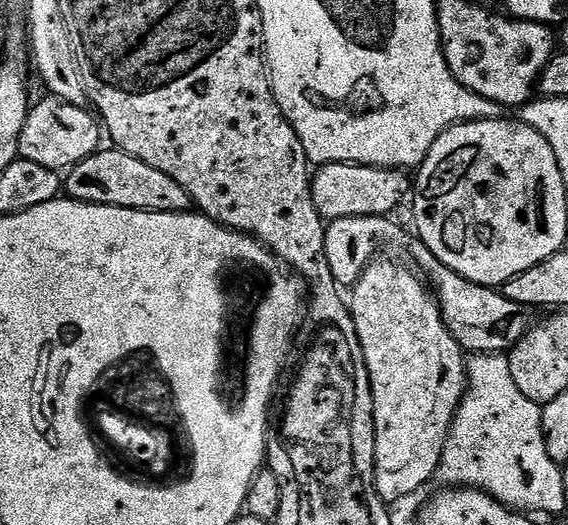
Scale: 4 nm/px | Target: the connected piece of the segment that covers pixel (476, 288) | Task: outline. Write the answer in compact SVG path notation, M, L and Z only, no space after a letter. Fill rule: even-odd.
M415 242L411 248L411 256L414 267L422 273L426 283L435 293L435 299L439 302L439 312L449 334L453 334L455 341L463 347L464 353L510 353L515 344L521 342L523 335L530 330L533 317L532 309L528 305L505 298L502 291L469 282L464 276L442 264L422 242Z

